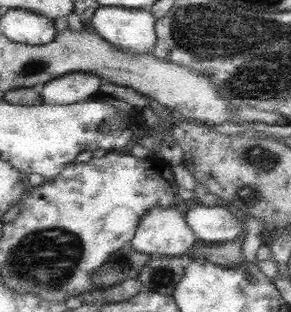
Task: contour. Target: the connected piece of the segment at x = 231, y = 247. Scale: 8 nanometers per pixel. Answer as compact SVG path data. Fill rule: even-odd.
M240 215L239 221L243 223L243 232L241 236L237 236L231 242L221 244L212 244L210 246L194 246L185 253L184 258L187 260L209 260L213 264L223 266L243 265L247 260L242 256L242 244L245 240L247 230L245 229L245 222L242 221L243 216Z

